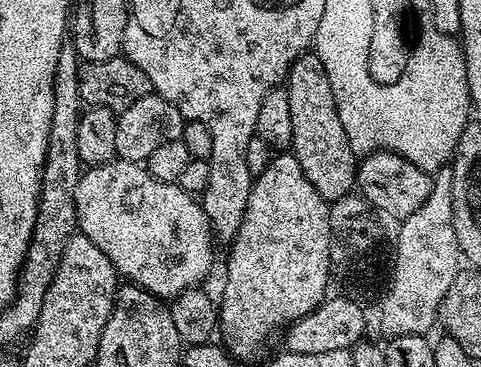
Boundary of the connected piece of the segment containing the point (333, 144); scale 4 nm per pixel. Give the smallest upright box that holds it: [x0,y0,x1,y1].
[286,52,358,204]

